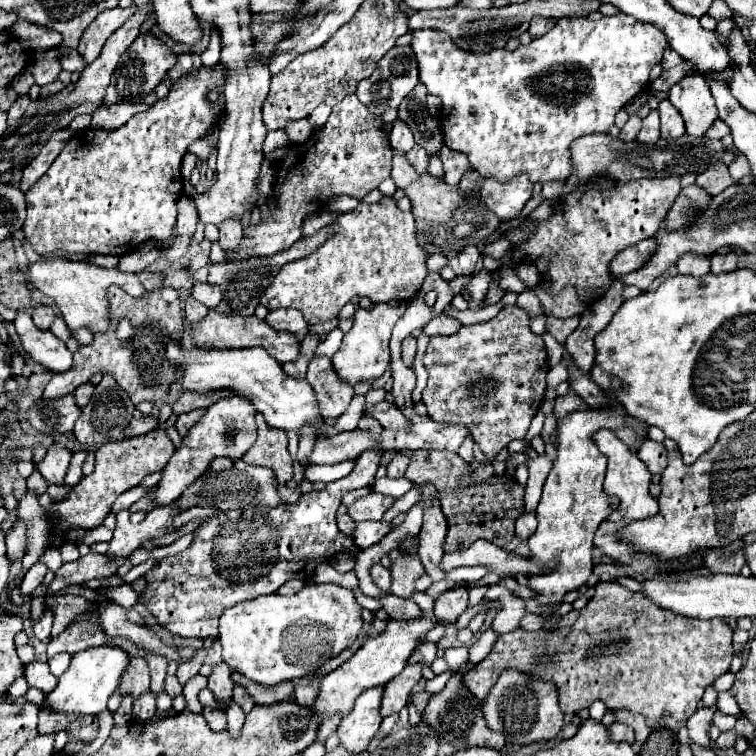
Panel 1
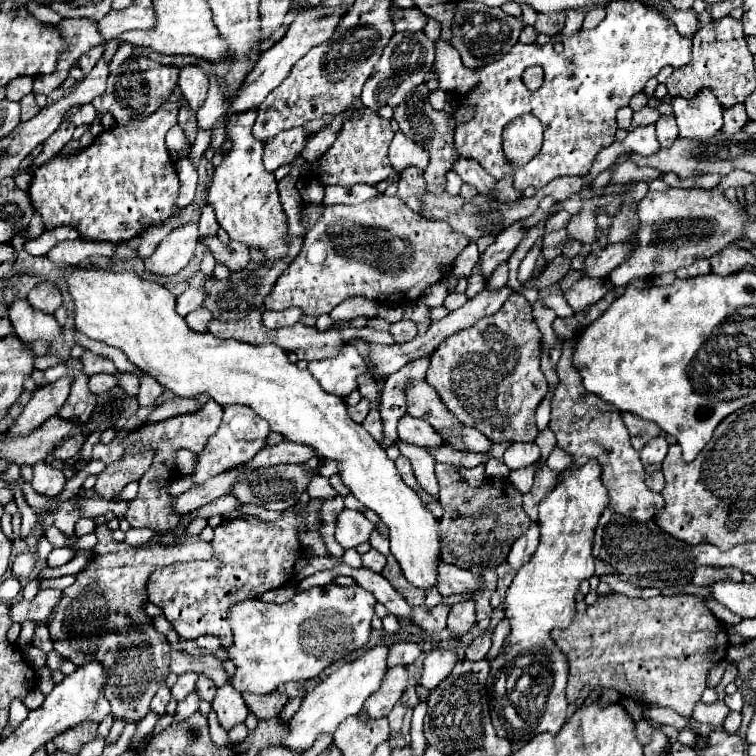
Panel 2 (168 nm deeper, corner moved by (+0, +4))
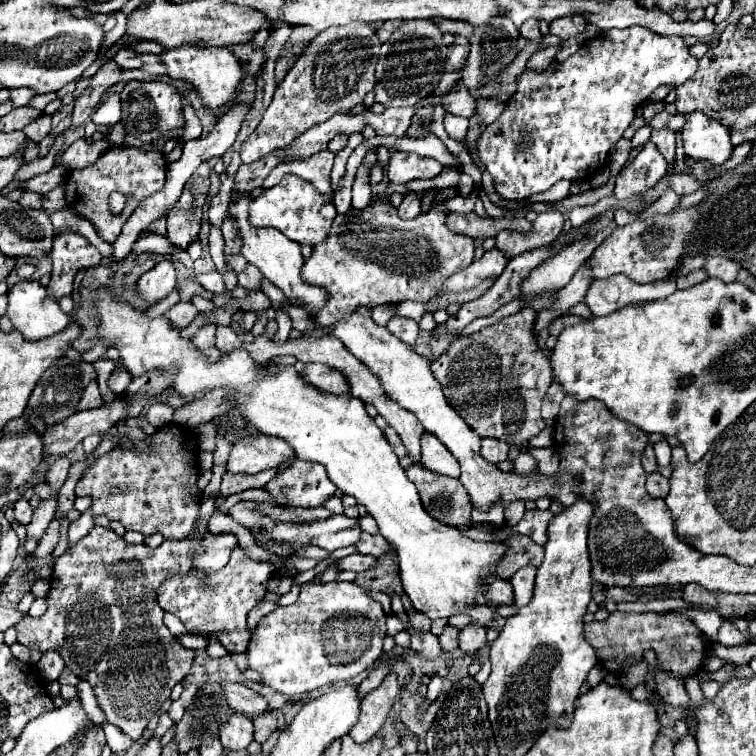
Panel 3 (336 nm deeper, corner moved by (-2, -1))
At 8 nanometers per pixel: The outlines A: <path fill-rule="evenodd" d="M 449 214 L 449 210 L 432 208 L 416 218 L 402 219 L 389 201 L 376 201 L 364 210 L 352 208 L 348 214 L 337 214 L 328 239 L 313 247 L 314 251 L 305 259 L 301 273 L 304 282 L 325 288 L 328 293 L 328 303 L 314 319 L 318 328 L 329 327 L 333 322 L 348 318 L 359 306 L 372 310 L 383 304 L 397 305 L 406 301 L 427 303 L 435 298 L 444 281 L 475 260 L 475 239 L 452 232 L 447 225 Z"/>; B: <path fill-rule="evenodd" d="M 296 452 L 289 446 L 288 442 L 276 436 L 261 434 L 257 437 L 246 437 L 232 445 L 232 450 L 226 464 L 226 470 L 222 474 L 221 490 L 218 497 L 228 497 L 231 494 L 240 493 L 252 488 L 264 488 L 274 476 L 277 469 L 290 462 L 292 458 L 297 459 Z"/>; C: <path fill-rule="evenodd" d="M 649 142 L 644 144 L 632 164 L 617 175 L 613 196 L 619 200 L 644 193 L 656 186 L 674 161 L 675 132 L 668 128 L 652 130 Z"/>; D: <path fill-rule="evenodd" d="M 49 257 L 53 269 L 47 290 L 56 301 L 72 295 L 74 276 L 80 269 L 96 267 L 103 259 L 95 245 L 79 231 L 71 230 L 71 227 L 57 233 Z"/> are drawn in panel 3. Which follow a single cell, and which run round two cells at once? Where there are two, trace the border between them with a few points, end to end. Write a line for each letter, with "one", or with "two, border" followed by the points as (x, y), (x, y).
A: one
B: two, border (276, 469), (263, 469), (257, 473), (230, 472), (226, 470)
C: two, border (650, 140), (658, 152), (669, 162)
D: one

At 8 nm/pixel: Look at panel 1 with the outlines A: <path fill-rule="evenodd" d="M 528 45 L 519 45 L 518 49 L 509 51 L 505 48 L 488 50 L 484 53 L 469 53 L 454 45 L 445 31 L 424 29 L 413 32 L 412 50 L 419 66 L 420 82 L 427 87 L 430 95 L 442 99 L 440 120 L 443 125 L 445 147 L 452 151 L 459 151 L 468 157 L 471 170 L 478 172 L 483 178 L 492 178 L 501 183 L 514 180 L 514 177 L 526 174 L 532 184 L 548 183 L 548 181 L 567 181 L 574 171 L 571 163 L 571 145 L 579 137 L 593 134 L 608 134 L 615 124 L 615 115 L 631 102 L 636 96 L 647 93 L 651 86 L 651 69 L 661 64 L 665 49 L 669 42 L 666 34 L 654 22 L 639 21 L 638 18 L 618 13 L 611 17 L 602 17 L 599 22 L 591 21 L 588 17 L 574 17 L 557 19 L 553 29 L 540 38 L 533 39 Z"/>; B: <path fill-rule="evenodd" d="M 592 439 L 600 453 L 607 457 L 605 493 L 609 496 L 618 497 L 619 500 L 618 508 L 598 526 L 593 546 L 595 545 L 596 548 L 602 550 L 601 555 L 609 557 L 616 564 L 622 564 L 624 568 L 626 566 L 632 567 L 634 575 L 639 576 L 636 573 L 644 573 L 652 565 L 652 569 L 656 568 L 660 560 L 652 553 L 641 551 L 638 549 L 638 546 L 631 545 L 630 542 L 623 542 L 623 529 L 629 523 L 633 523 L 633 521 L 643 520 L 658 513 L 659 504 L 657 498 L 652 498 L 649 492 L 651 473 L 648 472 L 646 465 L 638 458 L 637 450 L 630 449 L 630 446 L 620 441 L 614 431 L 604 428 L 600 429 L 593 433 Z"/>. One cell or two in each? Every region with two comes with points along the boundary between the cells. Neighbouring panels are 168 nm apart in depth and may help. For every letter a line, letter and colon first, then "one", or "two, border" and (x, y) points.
A: one
B: one

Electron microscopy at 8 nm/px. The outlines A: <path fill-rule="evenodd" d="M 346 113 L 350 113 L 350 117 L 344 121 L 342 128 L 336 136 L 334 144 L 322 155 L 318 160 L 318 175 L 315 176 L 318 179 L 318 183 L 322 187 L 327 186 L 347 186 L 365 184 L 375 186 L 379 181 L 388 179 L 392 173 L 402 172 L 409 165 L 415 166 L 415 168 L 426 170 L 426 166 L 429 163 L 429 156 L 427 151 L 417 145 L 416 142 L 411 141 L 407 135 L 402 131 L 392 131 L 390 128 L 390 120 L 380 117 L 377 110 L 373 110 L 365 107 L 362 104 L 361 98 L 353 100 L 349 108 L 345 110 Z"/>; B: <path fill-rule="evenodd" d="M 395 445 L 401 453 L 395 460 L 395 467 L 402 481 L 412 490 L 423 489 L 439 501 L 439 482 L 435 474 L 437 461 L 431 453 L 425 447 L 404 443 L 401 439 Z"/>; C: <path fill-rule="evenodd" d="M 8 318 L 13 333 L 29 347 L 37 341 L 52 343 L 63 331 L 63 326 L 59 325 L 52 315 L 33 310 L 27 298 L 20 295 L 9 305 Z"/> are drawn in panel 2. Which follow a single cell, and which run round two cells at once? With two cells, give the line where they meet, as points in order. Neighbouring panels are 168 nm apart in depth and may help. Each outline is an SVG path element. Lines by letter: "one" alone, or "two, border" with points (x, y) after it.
A: two, border (395, 132), (388, 145), (387, 152), (389, 163), (395, 169)
B: two, border (401, 453), (409, 461), (415, 481), (420, 488)
C: one

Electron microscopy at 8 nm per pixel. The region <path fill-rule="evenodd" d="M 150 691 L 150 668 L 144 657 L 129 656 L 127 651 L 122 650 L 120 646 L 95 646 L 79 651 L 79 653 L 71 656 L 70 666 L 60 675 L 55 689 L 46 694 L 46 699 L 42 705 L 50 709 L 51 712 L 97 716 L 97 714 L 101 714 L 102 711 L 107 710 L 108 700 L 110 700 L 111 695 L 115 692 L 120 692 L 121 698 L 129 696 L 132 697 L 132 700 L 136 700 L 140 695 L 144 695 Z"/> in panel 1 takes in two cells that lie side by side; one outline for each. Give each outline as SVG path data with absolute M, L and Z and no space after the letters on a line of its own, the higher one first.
M95 646L71 656L68 669L60 675L55 689L46 694L45 708L57 713L97 716L107 710L108 700L117 692L120 677L129 663L129 654L120 646Z
M129 656L128 666L120 677L117 692L120 692L121 698L129 696L136 700L150 691L151 675L148 662L144 657Z

